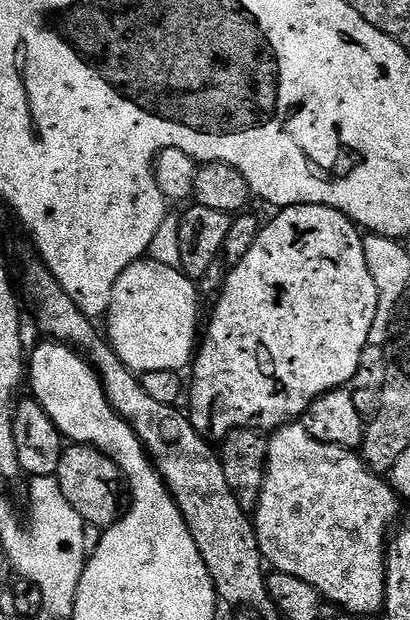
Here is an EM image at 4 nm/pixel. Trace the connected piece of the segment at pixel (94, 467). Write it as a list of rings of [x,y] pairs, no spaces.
[[[70,444],[62,448],[59,471],[55,476],[67,502],[82,516],[87,526],[104,531],[121,520],[127,501],[127,485],[120,467],[108,455],[100,453],[92,445]]]

